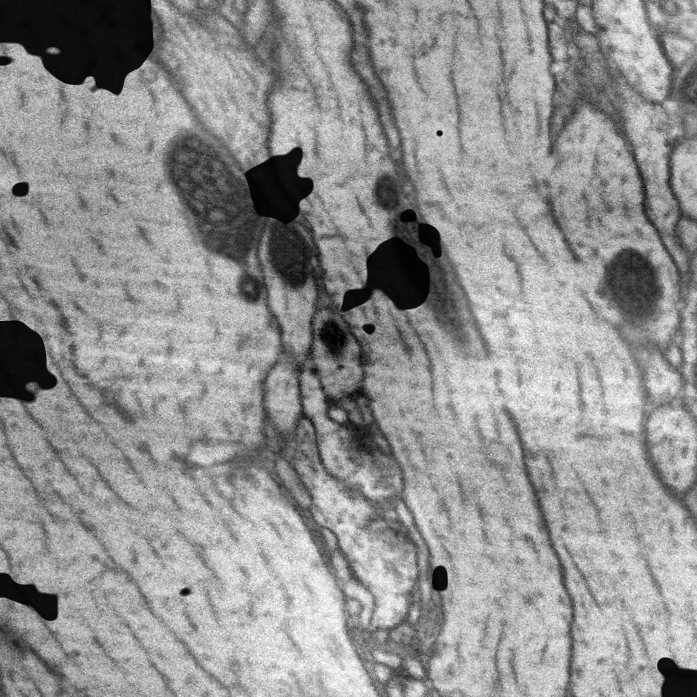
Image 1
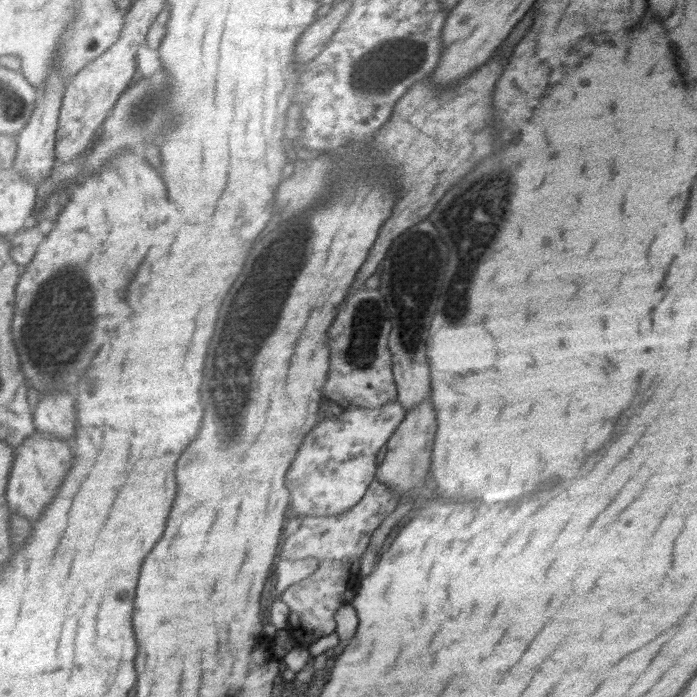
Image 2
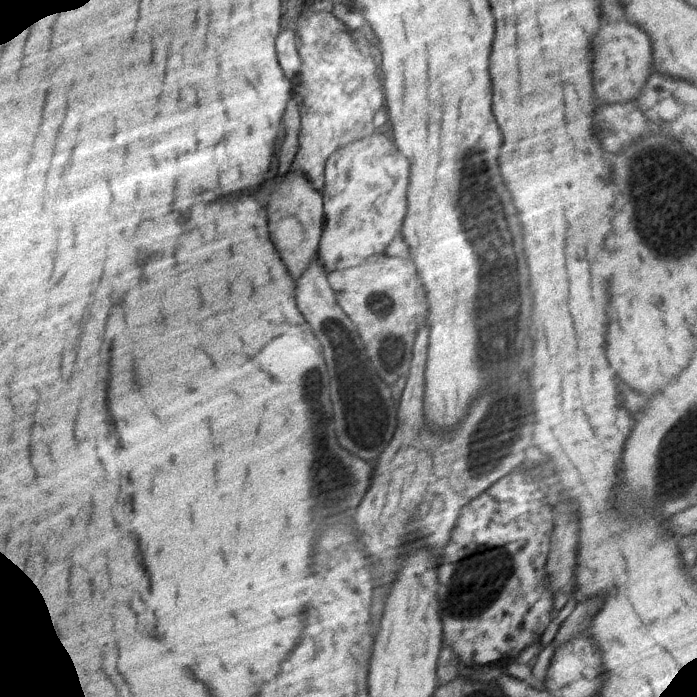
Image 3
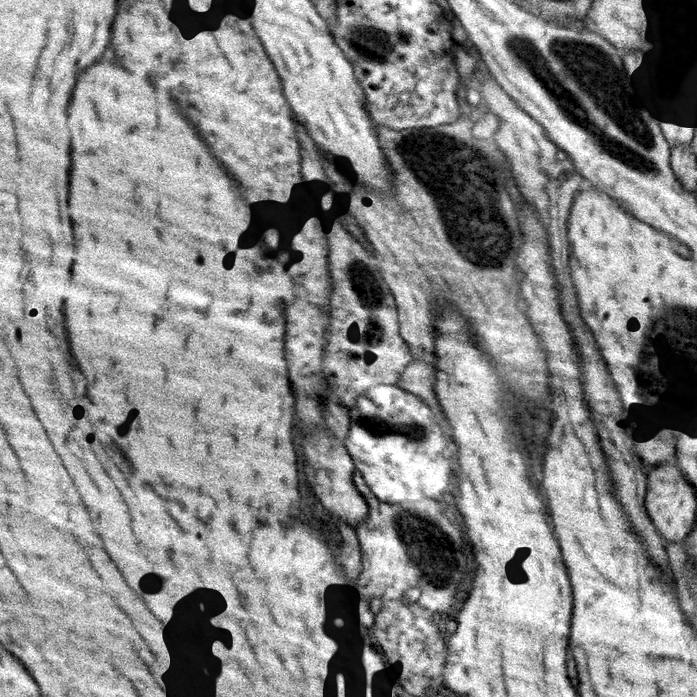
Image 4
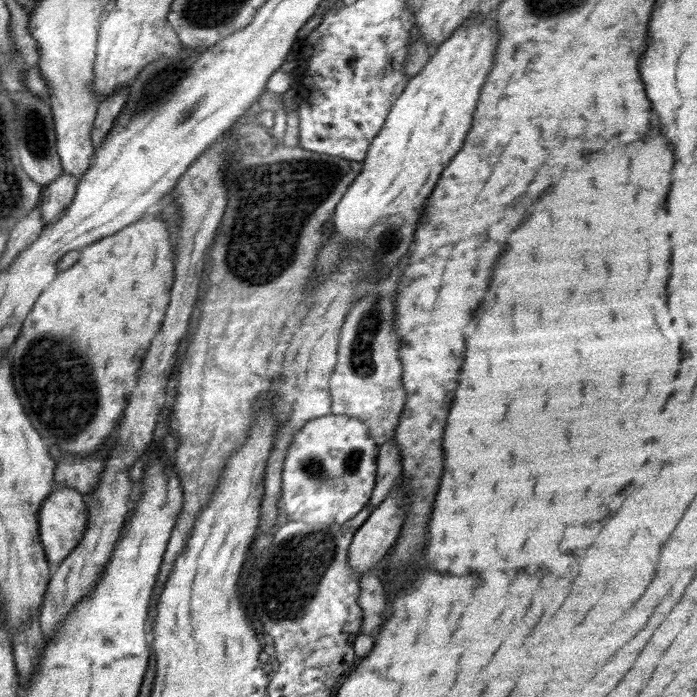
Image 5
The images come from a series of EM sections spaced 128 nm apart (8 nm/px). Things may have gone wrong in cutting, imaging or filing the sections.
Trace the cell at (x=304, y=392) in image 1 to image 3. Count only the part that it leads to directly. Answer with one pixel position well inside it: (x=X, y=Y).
(x=364, y=181)

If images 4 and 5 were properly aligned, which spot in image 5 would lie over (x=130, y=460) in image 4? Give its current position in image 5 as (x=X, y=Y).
(x=598, y=501)

